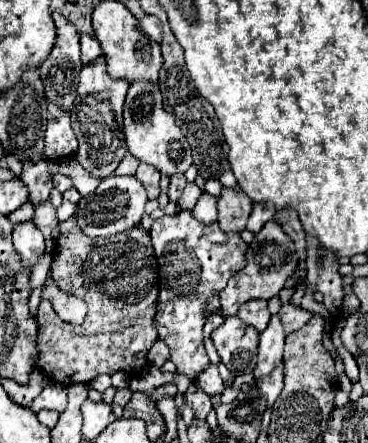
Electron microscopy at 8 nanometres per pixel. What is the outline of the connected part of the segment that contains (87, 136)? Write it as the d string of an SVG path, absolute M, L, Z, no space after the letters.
M99 56L97 62L83 66L79 74L77 98L71 108L71 122L79 138L77 160L93 176L111 176L119 166L123 154L127 152L125 134L123 134L123 116L121 116L127 90L129 90L129 82L121 82L105 74L103 56Z

